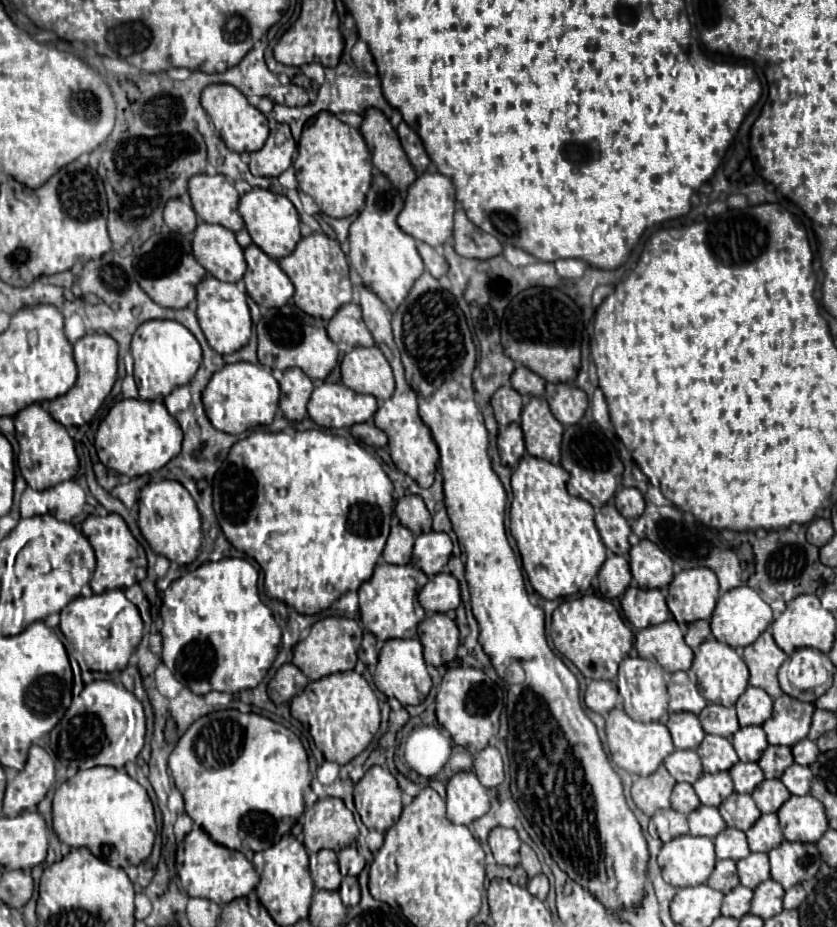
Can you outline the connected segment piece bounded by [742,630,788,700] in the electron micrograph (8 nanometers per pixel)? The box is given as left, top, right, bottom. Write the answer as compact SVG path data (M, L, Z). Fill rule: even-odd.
M766 630L756 642L742 650L742 658L750 670L750 684L766 690L774 700L782 696L778 686L778 668L788 658L774 642L770 630Z

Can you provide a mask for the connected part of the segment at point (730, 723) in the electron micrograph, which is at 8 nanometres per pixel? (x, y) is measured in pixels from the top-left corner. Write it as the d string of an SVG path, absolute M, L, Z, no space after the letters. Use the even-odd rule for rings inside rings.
M708 704L700 712L700 724L706 734L722 734L724 738L730 738L740 728L734 706L722 704Z

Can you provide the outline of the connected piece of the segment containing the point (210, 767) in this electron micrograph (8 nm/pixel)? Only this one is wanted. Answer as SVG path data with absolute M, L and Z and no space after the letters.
M218 710L198 718L172 750L168 768L176 788L184 796L186 814L216 844L230 850L240 850L242 844L254 852L274 846L304 812L302 790L312 780L306 750L292 730L260 714L242 714L238 710Z

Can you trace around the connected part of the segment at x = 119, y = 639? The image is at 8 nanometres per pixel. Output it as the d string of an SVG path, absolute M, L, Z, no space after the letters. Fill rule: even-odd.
M110 590L94 596L79 596L68 606L72 612L78 612L86 630L86 650L84 660L94 672L112 672L124 670L130 654L136 650L143 637L143 621L138 608L128 602L123 590ZM108 596L108 598L106 598Z

